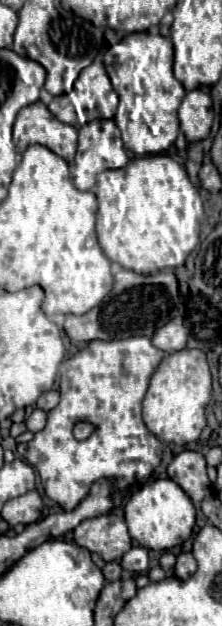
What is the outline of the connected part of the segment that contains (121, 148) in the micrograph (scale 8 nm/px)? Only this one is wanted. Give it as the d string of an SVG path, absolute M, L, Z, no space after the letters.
M95 119L79 127L79 147L71 163L71 175L73 175L77 189L91 191L95 187L95 179L99 173L103 173L105 169L123 168L128 161L129 157L127 157L127 151L121 139L121 132L117 129L113 119Z

